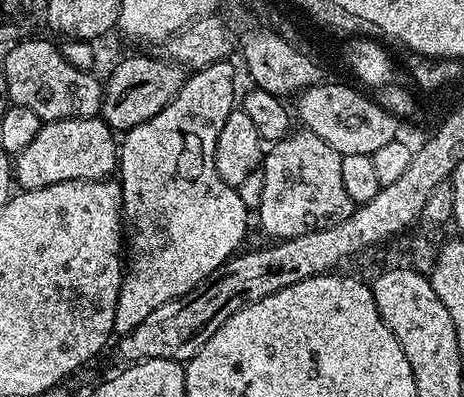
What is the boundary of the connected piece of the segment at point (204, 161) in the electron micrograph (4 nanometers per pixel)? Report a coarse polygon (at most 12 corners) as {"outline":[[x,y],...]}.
{"outline":[[220,60],[120,141],[114,333],[240,249]]}

